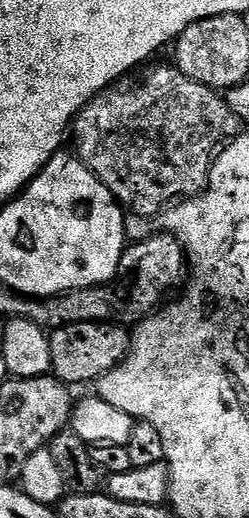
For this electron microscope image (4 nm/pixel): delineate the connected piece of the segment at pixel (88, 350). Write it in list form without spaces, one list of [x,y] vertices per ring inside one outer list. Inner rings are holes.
[[[77,323],[55,327],[49,332],[52,349],[50,370],[54,378],[67,385],[90,383],[102,378],[114,367],[119,367],[130,352],[131,332],[116,323]]]

